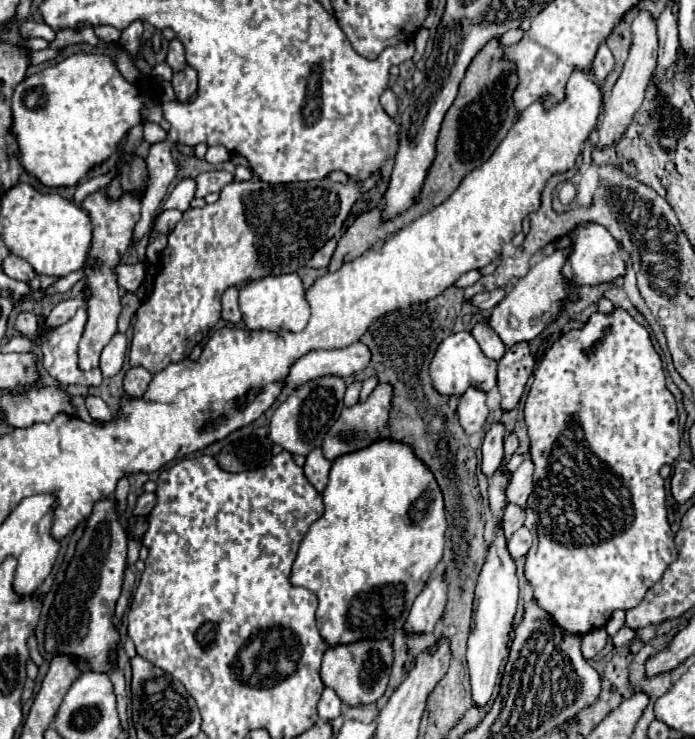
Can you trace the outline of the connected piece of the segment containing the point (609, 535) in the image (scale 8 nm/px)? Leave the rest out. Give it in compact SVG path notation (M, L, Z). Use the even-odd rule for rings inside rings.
M615 308L613 314L601 314L595 312L589 322L579 328L561 334L551 348L545 352L541 358L537 370L533 372L533 382L525 400L525 424L527 424L527 434L529 434L529 454L531 462L535 464L533 472L533 492L527 500L525 508L525 526L533 534L533 546L527 552L527 562L525 562L525 580L533 590L535 602L553 618L553 622L563 628L567 634L589 634L591 630L603 628L611 614L615 610L631 610L635 608L645 592L661 580L663 572L671 562L677 560L677 550L673 544L673 532L667 520L667 510L665 510L665 480L659 476L659 468L663 464L673 464L679 456L679 416L677 416L677 404L673 394L665 386L665 374L661 368L661 358L657 350L651 344L649 332L637 324L625 310Z

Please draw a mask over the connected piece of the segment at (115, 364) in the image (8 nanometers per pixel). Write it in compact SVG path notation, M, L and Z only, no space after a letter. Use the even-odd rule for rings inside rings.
M115 334L111 342L103 348L99 368L103 376L115 376L121 372L123 362L125 362L125 352L127 352L127 338L125 334Z

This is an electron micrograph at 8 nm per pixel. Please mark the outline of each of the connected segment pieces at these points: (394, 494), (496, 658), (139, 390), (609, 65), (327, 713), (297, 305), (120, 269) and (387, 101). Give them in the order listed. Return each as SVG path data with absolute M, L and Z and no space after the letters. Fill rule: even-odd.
M381 440L381 442L375 442L369 448L363 448L359 452L339 456L333 462L331 472L329 472L329 484L323 492L323 504L325 504L323 516L317 522L311 524L309 532L301 540L301 546L299 546L299 552L297 552L297 558L293 562L291 576L289 576L291 584L307 588L317 596L317 600L319 600L317 626L319 626L319 634L323 636L323 640L329 648L333 648L335 644L353 644L355 640L381 640L381 638L389 638L389 636L393 638L393 634L407 620L407 614L411 610L411 604L413 604L415 596L421 592L425 582L431 578L433 570L437 568L437 564L441 562L441 556L443 556L447 520L445 520L443 496L441 496L441 490L439 490L433 474L429 472L429 468L419 458L415 458L413 450L407 444L399 444L395 440Z
M497 528L495 542L487 552L487 562L479 574L479 582L475 588L471 634L467 640L467 666L469 666L471 694L473 694L471 698L473 698L473 706L477 708L483 708L491 700L493 688L499 678L501 662L509 654L507 644L513 628L517 598L519 598L519 588L517 588L517 576L515 576L515 560L507 552L503 530Z
M133 366L127 370L127 374L123 378L123 388L125 388L127 396L137 398L137 396L143 396L149 382L151 382L151 374L143 366Z
M601 44L601 46L599 46L599 52L595 54L591 72L593 72L593 76L595 76L597 80L605 80L605 76L613 70L613 64L615 64L615 60L613 60L611 50L609 50L605 44Z
M331 688L323 690L323 696L321 696L317 708L319 708L321 720L333 720L333 718L341 716L341 700L337 698L337 694Z
M297 274L265 276L265 278L243 284L239 288L239 308L243 314L245 326L251 330L301 332L309 320L309 304L305 300L305 288Z
M137 262L137 264L119 264L117 266L117 276L119 276L119 286L123 286L127 292L135 292L137 286L143 282L147 274L147 266L145 262Z
M387 88L387 90L383 92L383 96L381 96L381 106L383 106L383 110L385 110L391 118L397 118L397 96L395 96L395 92L393 92L391 88Z

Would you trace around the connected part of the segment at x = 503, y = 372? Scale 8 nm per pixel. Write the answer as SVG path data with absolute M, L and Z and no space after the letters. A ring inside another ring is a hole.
M519 342L511 346L505 356L499 360L499 376L497 376L497 390L501 394L501 408L513 410L527 386L527 380L533 372L535 358L529 352L527 342Z

